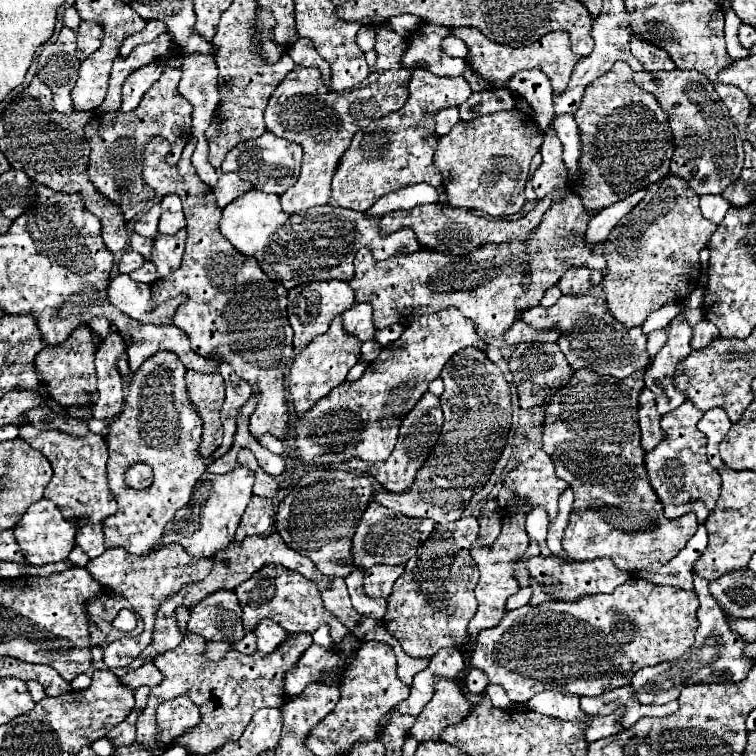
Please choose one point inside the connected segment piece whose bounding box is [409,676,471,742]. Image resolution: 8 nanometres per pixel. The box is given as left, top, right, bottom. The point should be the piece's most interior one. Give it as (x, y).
(448, 705)

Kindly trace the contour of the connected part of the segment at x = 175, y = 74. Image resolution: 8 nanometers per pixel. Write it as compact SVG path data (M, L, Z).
M165 68L161 74L161 78L145 92L143 100L139 102L139 106L129 112L129 114L119 114L119 112L107 112L107 114L101 114L101 116L93 116L93 120L85 126L85 138L91 146L91 156L89 156L89 178L91 182L97 186L99 192L103 192L103 196L107 196L109 200L117 202L125 214L125 220L131 220L135 214L143 212L147 202L151 198L155 198L155 192L153 188L149 188L149 184L145 184L145 180L141 178L141 162L139 162L139 156L141 156L141 150L143 150L143 144L155 136L155 134L161 134L163 138L169 140L171 145L171 153L166 157L166 160L170 165L175 165L181 158L181 152L183 152L183 146L187 144L187 132L189 132L189 138L191 138L191 104L187 98L183 98L179 92L177 92L177 84L179 84L179 78L181 78L180 68Z

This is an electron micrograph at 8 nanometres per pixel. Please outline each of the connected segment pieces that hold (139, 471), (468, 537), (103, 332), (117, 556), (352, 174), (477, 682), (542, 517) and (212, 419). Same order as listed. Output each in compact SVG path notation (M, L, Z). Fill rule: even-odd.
M137 463L131 466L125 474L128 486L131 488L147 488L153 482L151 468L147 464Z
M473 516L459 518L455 522L449 522L447 526L435 526L429 540L421 544L421 548L417 550L417 556L407 560L405 572L393 584L393 592L387 598L387 614L383 618L383 624L391 632L391 636L399 640L401 648L409 656L431 658L441 648L463 650L465 644L469 642L467 624L477 612L477 600L473 590L479 582L479 568L475 560L469 556L469 548L471 548L471 542L477 538L477 532L479 532L479 520Z
M93 318L93 320L89 322L89 326L91 326L93 332L97 332L99 336L107 336L111 330L115 330L113 324L111 324L109 320L105 320L105 318Z
M169 544L165 548L157 548L157 552L149 552L149 554L141 554L141 556L133 556L131 552L125 552L125 548L107 548L101 556L89 560L87 570L89 574L107 588L113 588L115 592L123 594L133 608L137 610L137 614L143 618L144 631L137 638L131 640L117 640L113 652L111 654L111 644L105 648L103 654L103 662L109 668L115 666L127 666L133 662L133 658L151 642L151 634L153 634L155 624L155 612L159 608L159 604L173 592L177 592L183 582L199 582L203 580L209 570L211 570L213 562L211 560L195 560L195 556L189 556L189 552L185 552L185 548L181 548L179 544Z
M413 70L405 106L371 122L367 128L359 130L353 136L351 146L341 156L337 172L333 176L329 204L367 212L385 192L393 192L419 182L439 186L441 172L437 172L433 164L433 154L439 140L437 132L433 132L435 116L443 108L463 104L469 96L471 86L463 76L439 77L427 70Z
M469 670L469 674L463 680L465 690L469 690L469 694L481 694L487 688L487 676L481 670Z
M535 508L527 514L527 532L529 532L531 540L535 540L539 544L541 555L544 557L551 555L551 551L546 545L547 526L549 526L549 518L547 518L545 510Z
M189 372L185 374L187 382L187 394L193 406L197 406L197 412L203 420L203 434L201 434L201 456L209 458L221 444L223 432L221 432L221 404L225 400L225 382L221 380L221 374L203 374L203 372Z

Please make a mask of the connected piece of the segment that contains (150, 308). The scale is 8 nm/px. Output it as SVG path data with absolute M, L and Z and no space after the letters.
M115 274L107 286L107 298L121 312L129 314L133 320L141 324L155 326L173 326L173 310L181 305L186 296L167 300L165 304L153 304L149 284L141 284L131 280L127 274Z

